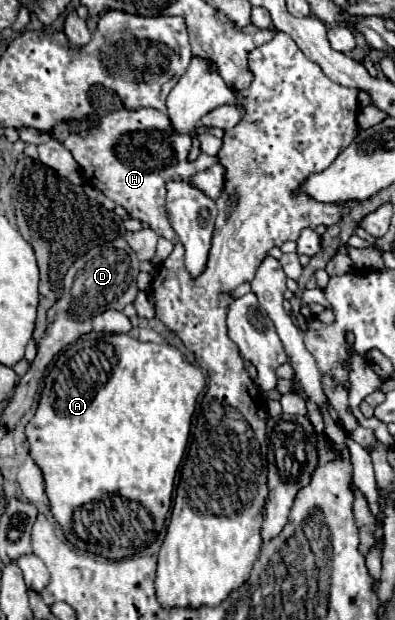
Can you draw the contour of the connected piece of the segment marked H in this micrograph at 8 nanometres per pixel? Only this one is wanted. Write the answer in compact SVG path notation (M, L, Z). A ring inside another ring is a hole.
M118 110L100 120L100 126L86 136L70 134L64 146L72 152L74 160L82 168L82 176L88 184L102 190L112 202L122 206L132 218L150 226L158 236L174 240L176 232L166 216L166 182L170 178L190 178L200 170L218 164L216 156L200 154L198 162L186 162L190 152L190 136L176 134L168 116L152 110Z

